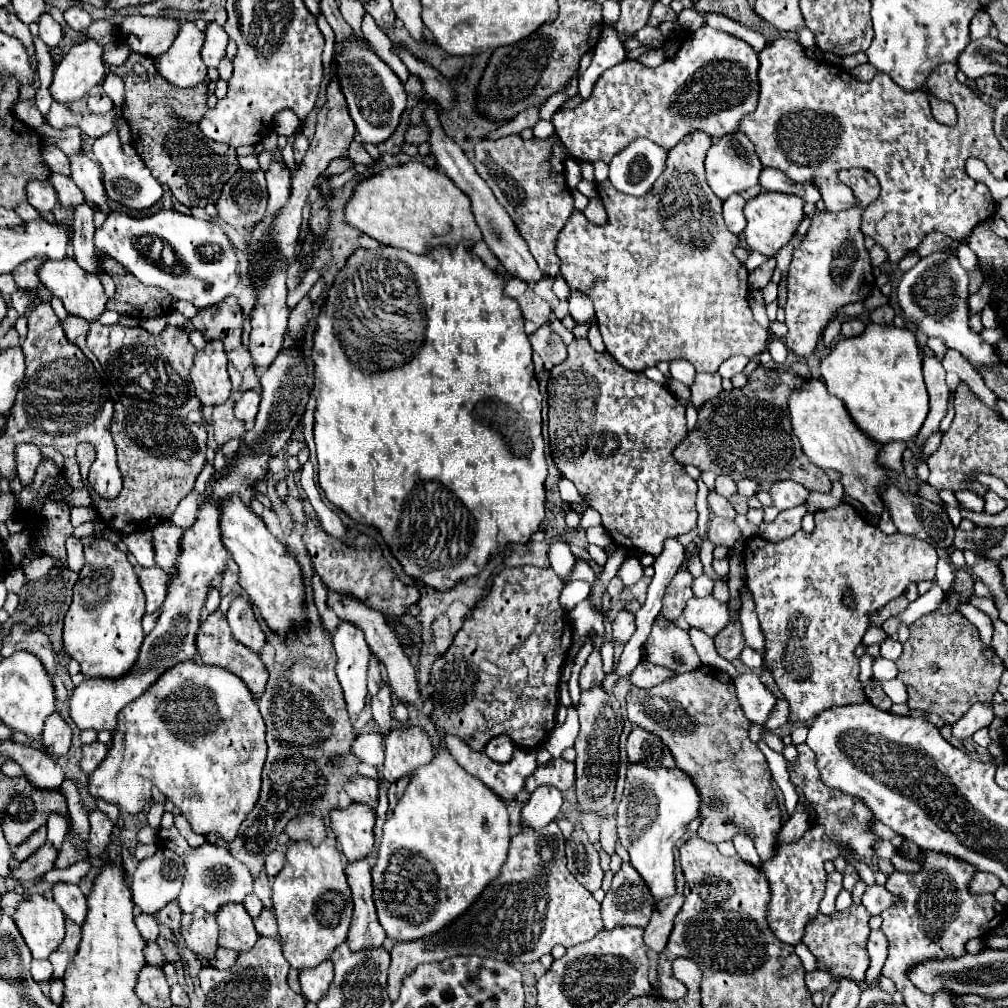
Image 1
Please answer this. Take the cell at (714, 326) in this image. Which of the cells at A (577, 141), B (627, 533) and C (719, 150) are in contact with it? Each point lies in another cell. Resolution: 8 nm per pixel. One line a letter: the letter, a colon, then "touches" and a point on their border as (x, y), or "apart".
A: touches (693, 131)
B: touches (622, 364)
C: touches (705, 175)

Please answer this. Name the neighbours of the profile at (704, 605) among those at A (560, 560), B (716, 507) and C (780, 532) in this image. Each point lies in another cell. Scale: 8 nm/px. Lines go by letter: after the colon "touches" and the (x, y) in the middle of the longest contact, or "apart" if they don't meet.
A: apart
B: apart
C: apart

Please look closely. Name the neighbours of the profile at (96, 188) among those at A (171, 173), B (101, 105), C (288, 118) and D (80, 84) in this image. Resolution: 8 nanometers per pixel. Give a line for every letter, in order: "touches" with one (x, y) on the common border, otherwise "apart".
A: apart
B: apart
C: apart
D: apart

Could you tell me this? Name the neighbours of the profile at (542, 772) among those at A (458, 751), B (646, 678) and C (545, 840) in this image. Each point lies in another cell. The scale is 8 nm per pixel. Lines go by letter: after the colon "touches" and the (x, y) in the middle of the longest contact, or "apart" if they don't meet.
A: touches (527, 777)
B: apart
C: apart

